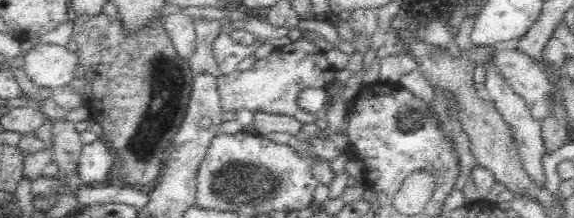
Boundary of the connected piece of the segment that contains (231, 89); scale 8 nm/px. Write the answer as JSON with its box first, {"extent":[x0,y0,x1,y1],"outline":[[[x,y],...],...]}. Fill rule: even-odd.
{"extent":[216,34,336,124],"outline":[[[301,34],[299,39],[291,40],[289,45],[275,47],[268,56],[255,60],[249,69],[216,77],[220,106],[224,112],[247,109],[253,113],[262,111],[291,116],[302,124],[314,123],[315,115],[297,105],[297,94],[305,88],[325,89],[335,82],[336,70],[329,64],[325,51],[317,47],[313,39],[305,39],[305,35]]]}

